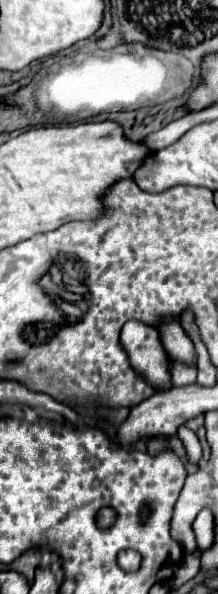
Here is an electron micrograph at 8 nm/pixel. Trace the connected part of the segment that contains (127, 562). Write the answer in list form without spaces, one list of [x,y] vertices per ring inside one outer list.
[[[122,551],[122,553],[118,555],[118,565],[120,565],[124,571],[134,573],[134,571],[140,569],[140,563],[142,563],[142,557],[140,557],[140,553],[136,553],[136,551]]]

